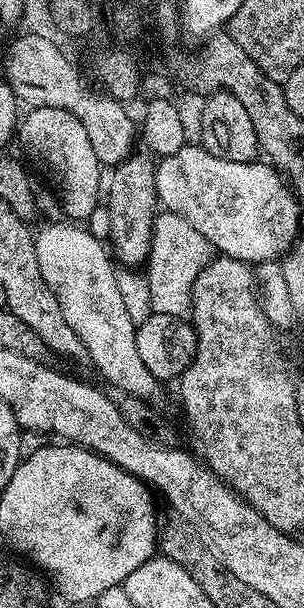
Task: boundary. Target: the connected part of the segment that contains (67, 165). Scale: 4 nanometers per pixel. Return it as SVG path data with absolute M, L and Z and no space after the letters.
M31 108L28 114L30 117L23 116L20 121L20 141L22 137L23 151L31 153L31 163L54 184L54 189L62 200L62 209L67 213L65 216L74 223L85 222L100 205L100 185L98 189L100 164L95 152L92 151L86 130L66 110Z

